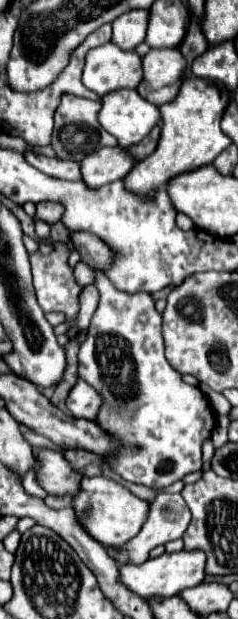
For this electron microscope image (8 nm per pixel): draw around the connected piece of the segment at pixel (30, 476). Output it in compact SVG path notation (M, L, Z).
M31 469L25 477L27 477L27 479L23 479L23 487L25 487L25 491L27 491L29 495L35 495L35 497L39 497L39 499L45 499L47 493L45 493L43 489L39 489L39 485L37 485L37 481L35 481L35 471Z

